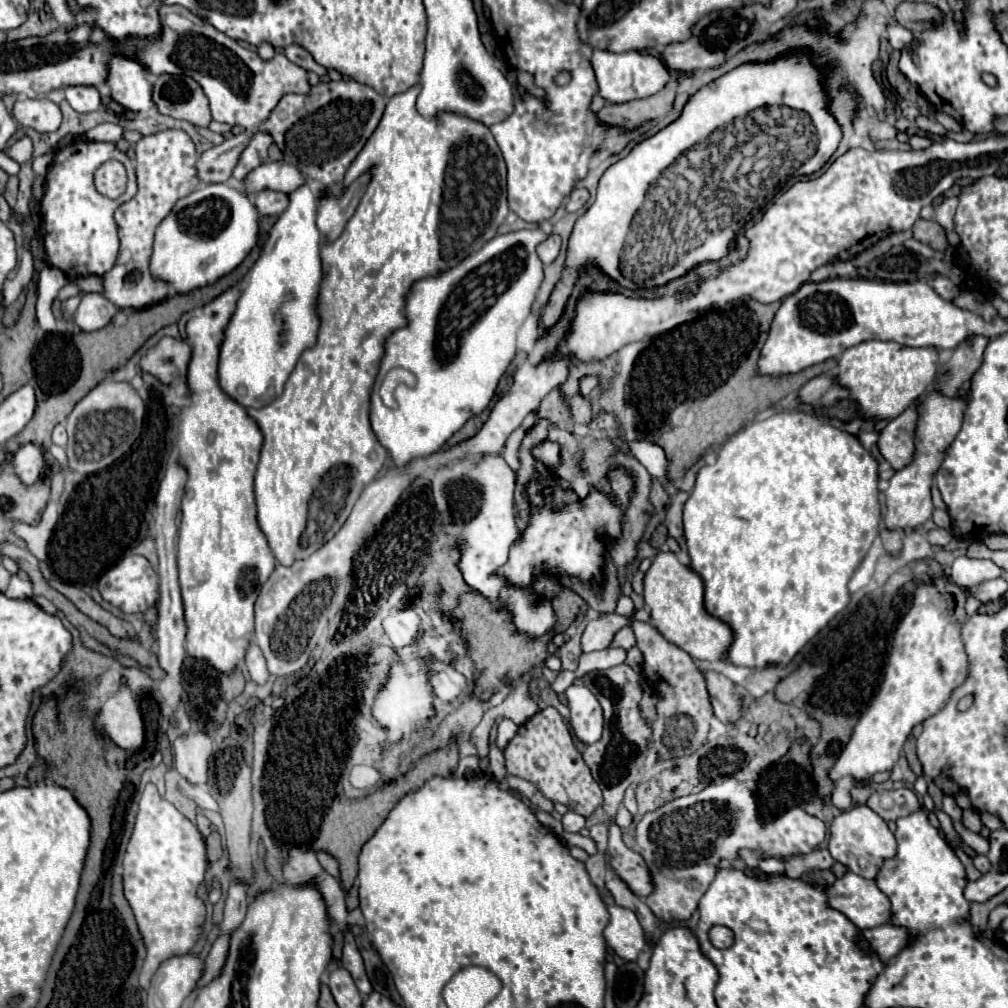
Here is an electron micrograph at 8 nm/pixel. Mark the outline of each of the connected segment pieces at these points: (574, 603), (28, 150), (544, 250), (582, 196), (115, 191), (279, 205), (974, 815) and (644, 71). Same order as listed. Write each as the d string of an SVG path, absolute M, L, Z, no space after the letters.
M564 588L564 590L552 600L552 606L554 606L556 618L558 618L558 622L556 622L556 632L566 632L566 630L572 626L572 622L576 620L578 612L582 610L584 600L582 600L576 592L572 592L570 588Z
M22 136L20 140L16 140L16 142L6 150L6 154L8 154L12 160L16 160L18 164L24 164L24 162L28 162L28 160L32 158L32 142L30 142L30 140L24 140L24 136Z
M550 234L548 240L544 240L540 246L538 246L538 256L544 264L552 264L560 252L560 246L562 246L562 238L558 234Z
M576 188L566 200L566 212L578 212L584 204L588 202L588 190L586 188Z
M106 162L94 174L94 182L100 194L108 198L118 198L126 188L126 170L120 162Z
M262 190L258 192L254 204L264 216L280 216L288 208L288 194L276 190Z
M973 808L963 810L962 822L966 828L976 833L979 833L983 826L980 815Z
M594 50L592 68L594 68L596 80L598 80L598 94L602 98L606 98L608 102L616 102L616 104L652 96L658 90L662 90L670 80L668 68L664 66L662 60L658 60L656 56L650 56L650 54L634 52L634 50L622 52L622 54L614 54L614 52L606 52L606 50Z

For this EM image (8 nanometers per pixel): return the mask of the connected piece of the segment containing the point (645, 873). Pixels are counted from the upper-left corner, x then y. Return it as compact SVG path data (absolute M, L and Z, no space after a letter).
M616 824L610 826L610 836L608 836L608 854L610 854L610 866L612 870L630 886L634 894L640 898L646 898L654 892L654 880L652 880L652 870L648 868L646 860L630 850L622 842L622 832Z

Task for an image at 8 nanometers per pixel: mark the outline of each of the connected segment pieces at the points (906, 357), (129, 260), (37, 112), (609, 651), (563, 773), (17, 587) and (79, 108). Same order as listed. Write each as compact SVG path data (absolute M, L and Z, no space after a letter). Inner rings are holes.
M866 340L848 348L838 360L838 380L848 386L852 398L868 418L896 418L934 382L940 350L934 346L908 348L898 342Z
M162 130L138 140L136 144L138 192L132 200L124 202L114 214L118 222L120 252L114 268L102 276L106 290L104 296L110 302L114 302L118 308L140 310L158 304L168 296L170 292L168 284L150 272L154 230L172 212L174 204L180 198L186 198L194 188L202 184L198 178L196 162L198 162L198 154L194 142L184 130Z
M48 98L16 100L14 108L12 108L12 116L22 126L34 128L38 132L54 132L54 130L58 130L60 122L62 122L62 112L60 112L58 104L54 104Z
M606 648L600 652L588 652L588 654L580 656L580 666L576 670L576 676L582 678L588 672L606 670L606 668L612 668L616 664L624 664L624 660L626 660L624 648Z
M552 706L538 710L536 716L518 728L516 736L504 750L504 758L508 774L534 782L552 802L566 804L570 810L582 816L590 816L598 806L602 806L602 790L592 778L582 754L578 752L564 718Z
M12 576L8 590L4 592L8 598L12 600L26 600L32 598L32 584L28 580L20 580L18 576Z
M70 86L64 90L68 104L76 112L94 112L100 108L100 96L96 88L86 88L86 86Z

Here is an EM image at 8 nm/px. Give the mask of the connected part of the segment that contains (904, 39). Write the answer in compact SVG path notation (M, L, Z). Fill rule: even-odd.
M886 20L886 32L888 32L888 42L892 48L900 48L904 44L908 44L912 40L912 32L902 28L900 24L896 24L894 20Z

